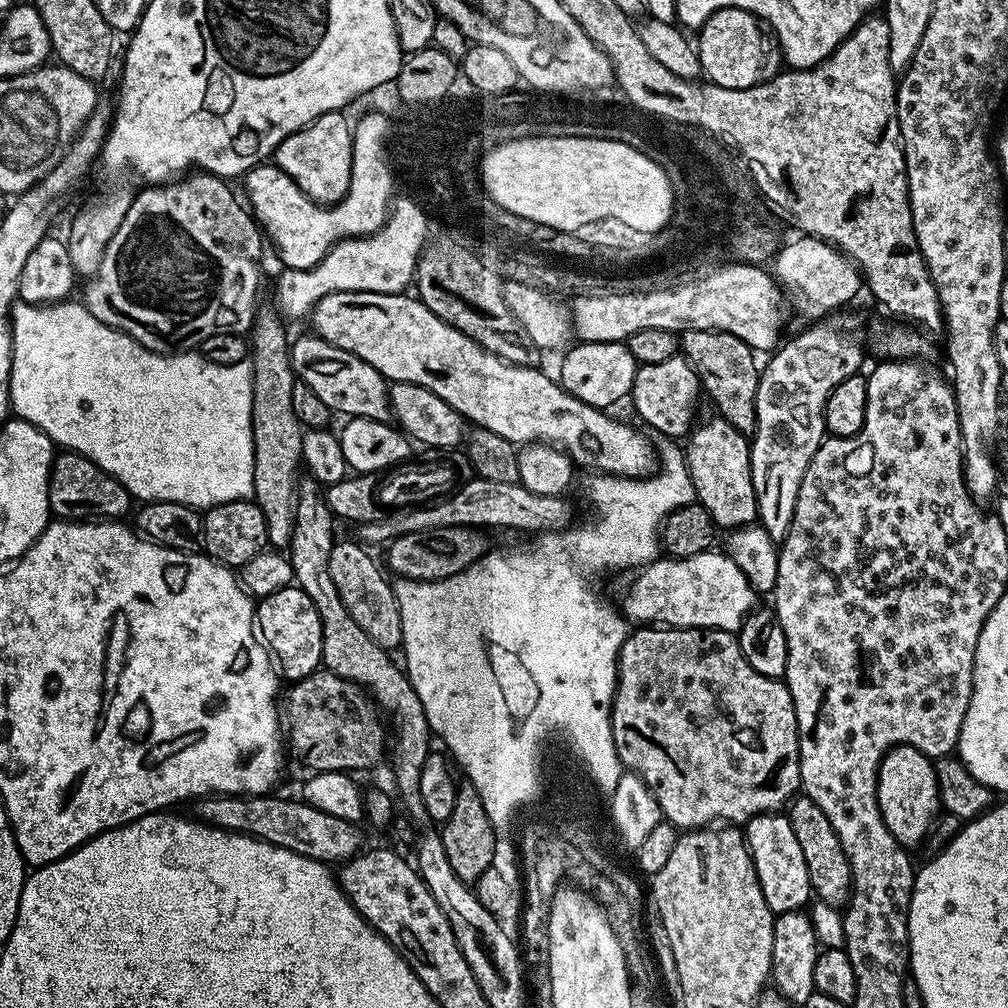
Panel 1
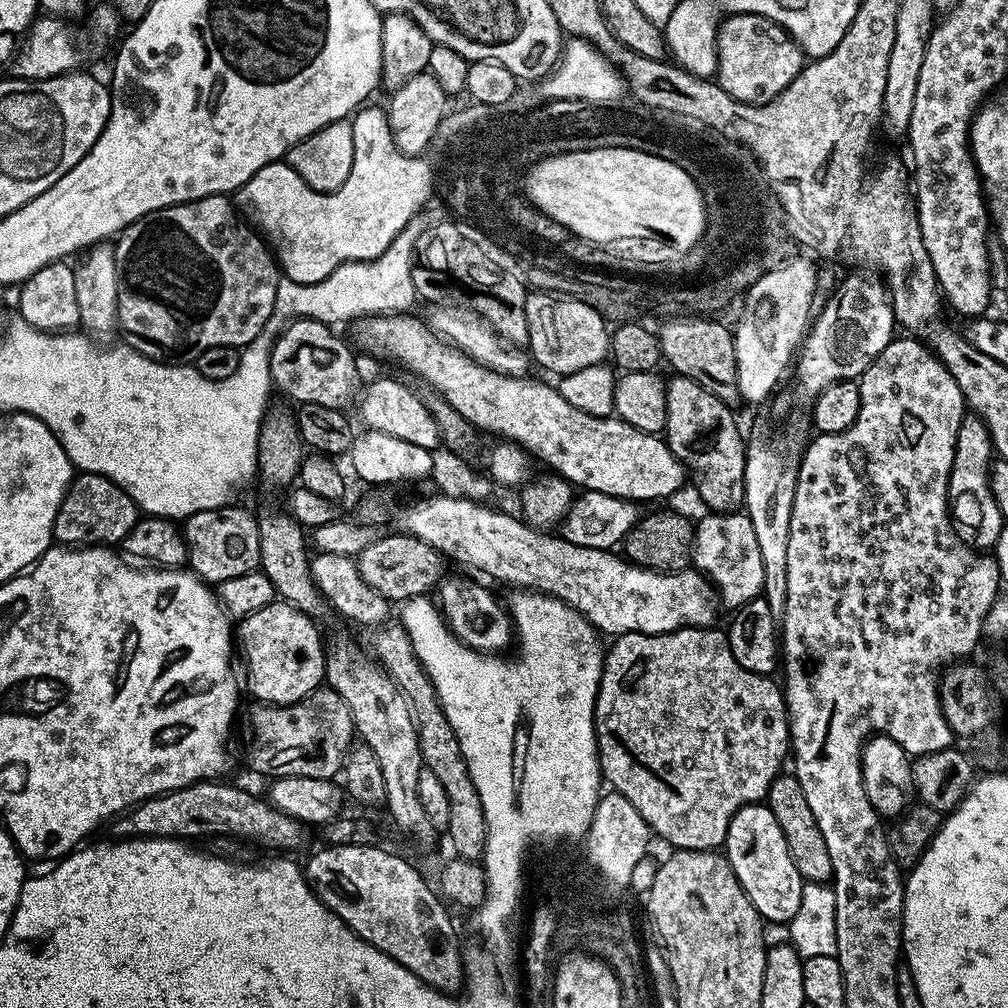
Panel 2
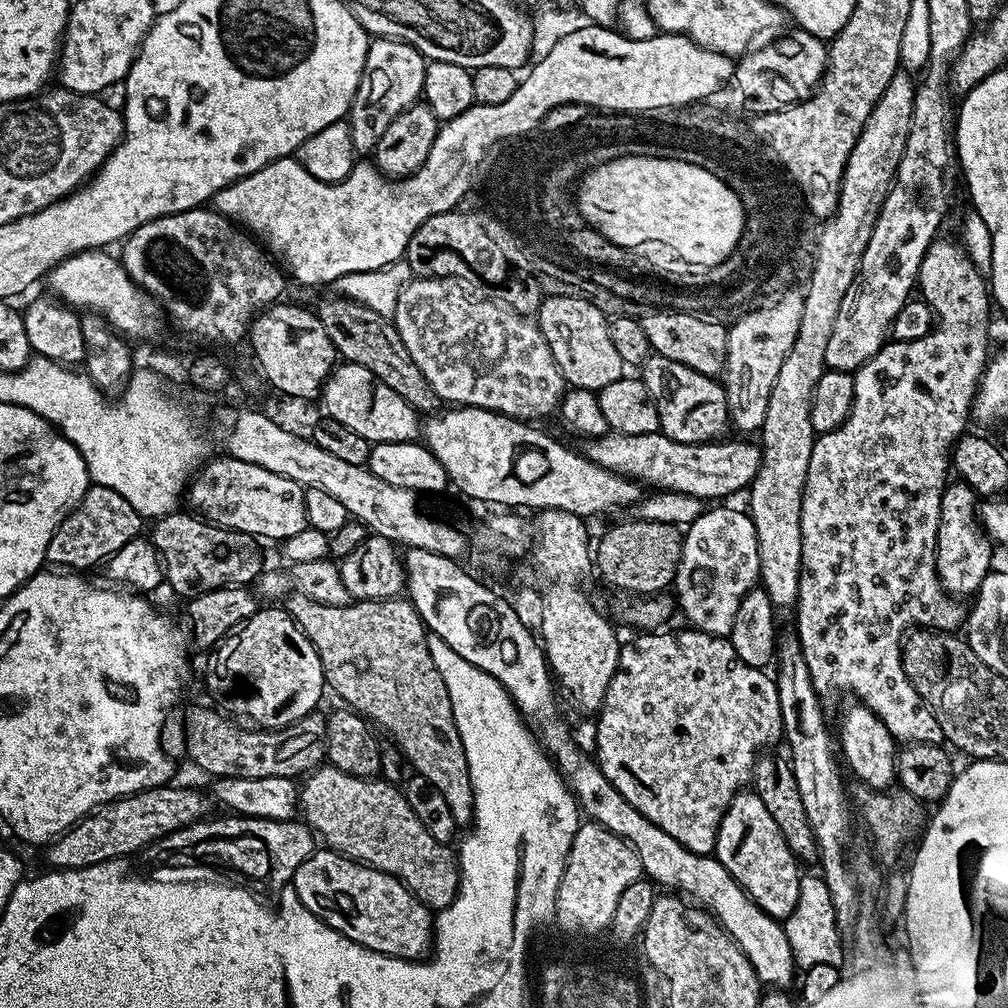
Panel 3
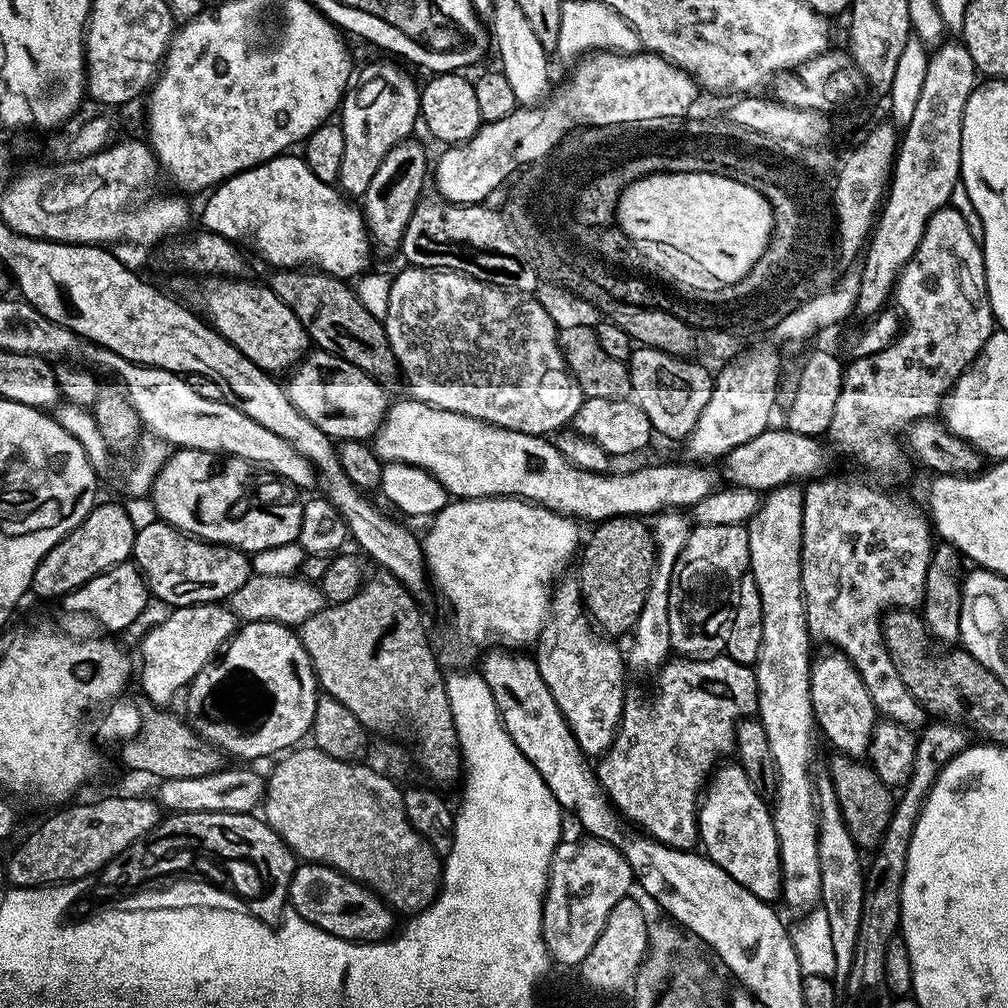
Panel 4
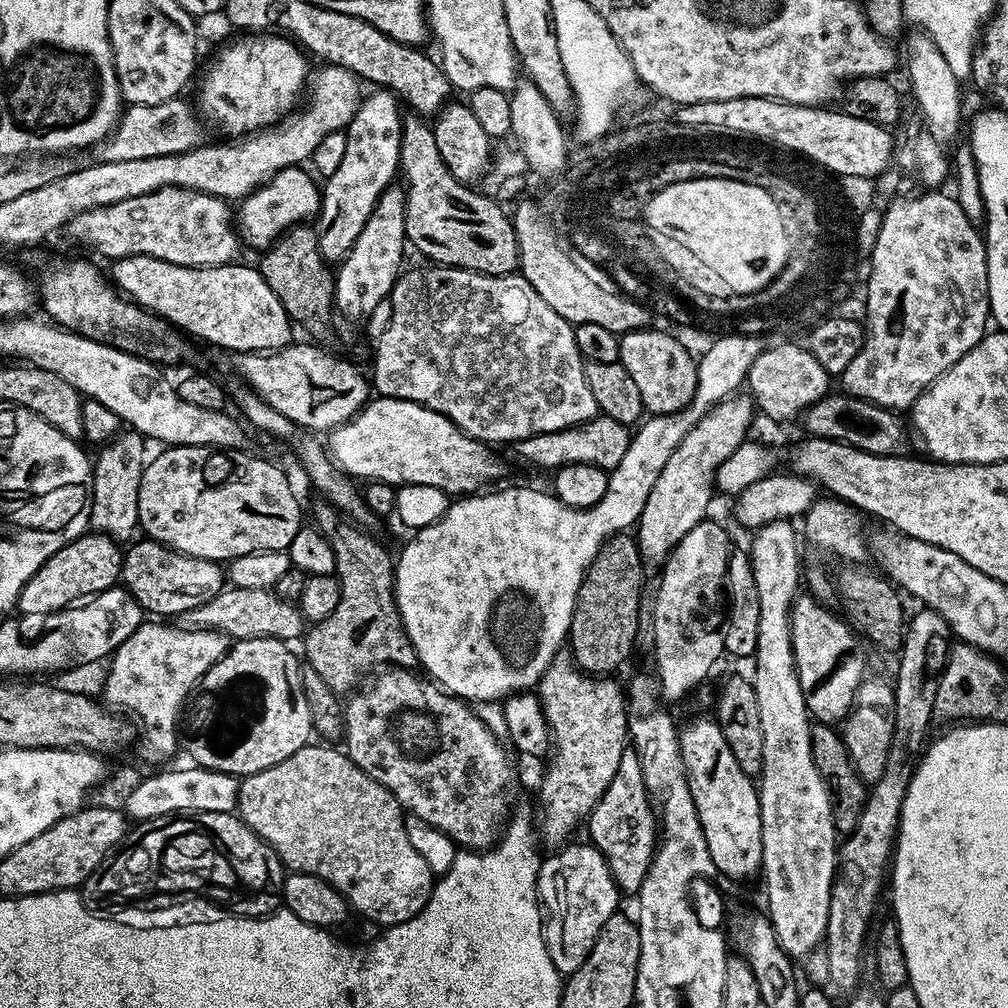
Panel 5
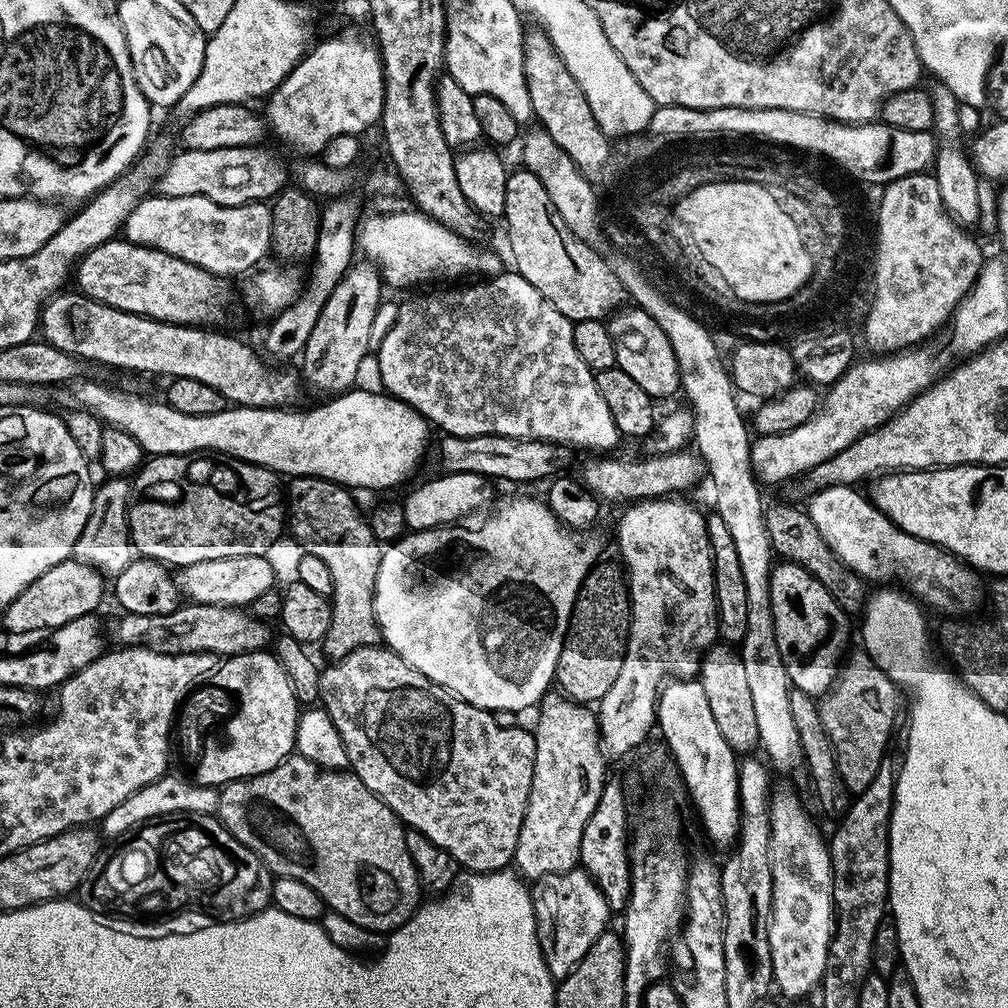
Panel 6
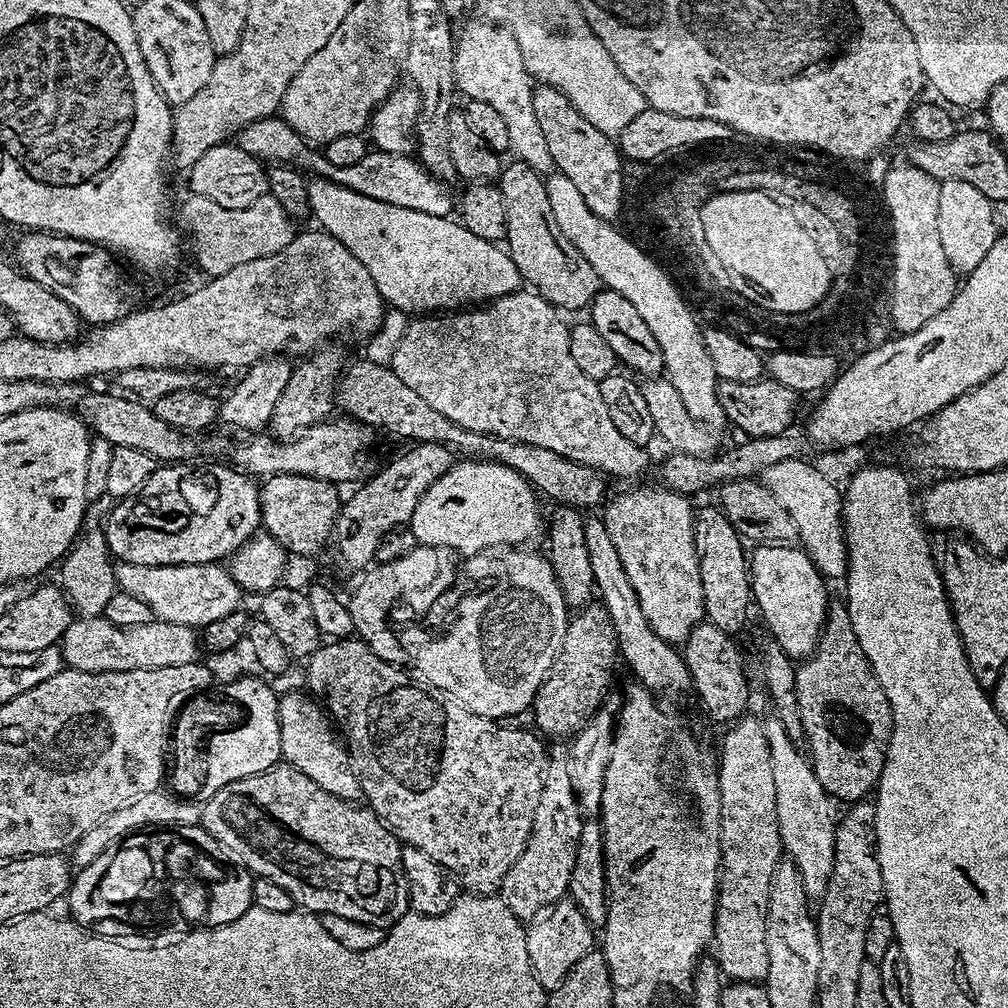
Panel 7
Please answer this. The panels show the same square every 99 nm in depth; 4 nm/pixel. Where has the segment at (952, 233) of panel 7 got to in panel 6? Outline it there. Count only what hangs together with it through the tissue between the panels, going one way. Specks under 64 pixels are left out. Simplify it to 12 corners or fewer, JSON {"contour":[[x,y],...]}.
{"contour":[[944,84],[930,95],[934,175],[948,215],[980,216],[981,177],[960,149],[962,105]]}

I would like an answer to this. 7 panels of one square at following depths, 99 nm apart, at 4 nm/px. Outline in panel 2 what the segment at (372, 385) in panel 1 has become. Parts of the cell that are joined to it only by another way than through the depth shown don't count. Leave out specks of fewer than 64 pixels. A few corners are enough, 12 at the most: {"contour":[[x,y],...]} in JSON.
{"contour":[[322,321],[270,344],[272,383],[297,405],[347,409],[356,360]]}

